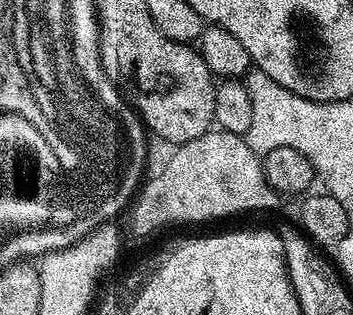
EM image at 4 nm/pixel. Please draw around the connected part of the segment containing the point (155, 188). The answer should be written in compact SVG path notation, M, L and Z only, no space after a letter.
M210 129L195 140L178 146L165 167L140 188L131 210L131 227L137 235L149 235L153 231L173 223L203 223L223 219L247 211L265 211L275 208L281 195L267 183L264 162L254 152L244 137L233 132Z

